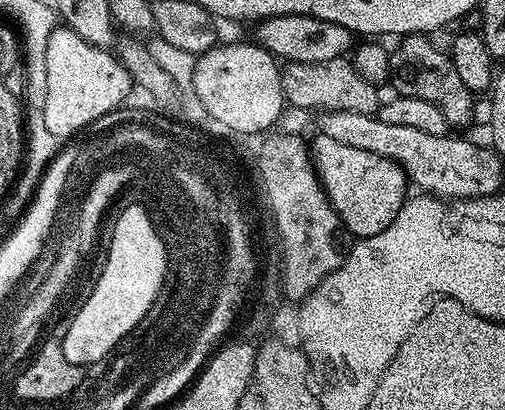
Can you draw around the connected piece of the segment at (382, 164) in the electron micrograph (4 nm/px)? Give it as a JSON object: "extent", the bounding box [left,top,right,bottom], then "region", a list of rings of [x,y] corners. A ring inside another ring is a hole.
{"extent":[311,133,407,240],"region":[[[318,133],[316,137],[311,142],[311,158],[325,195],[335,208],[342,227],[350,235],[353,233],[352,237],[357,240],[383,232],[383,228],[395,220],[399,208],[403,208],[407,200],[405,169],[383,156],[375,156],[375,152],[363,152],[363,148],[339,144],[339,140],[331,140],[331,136],[326,134]]]}

